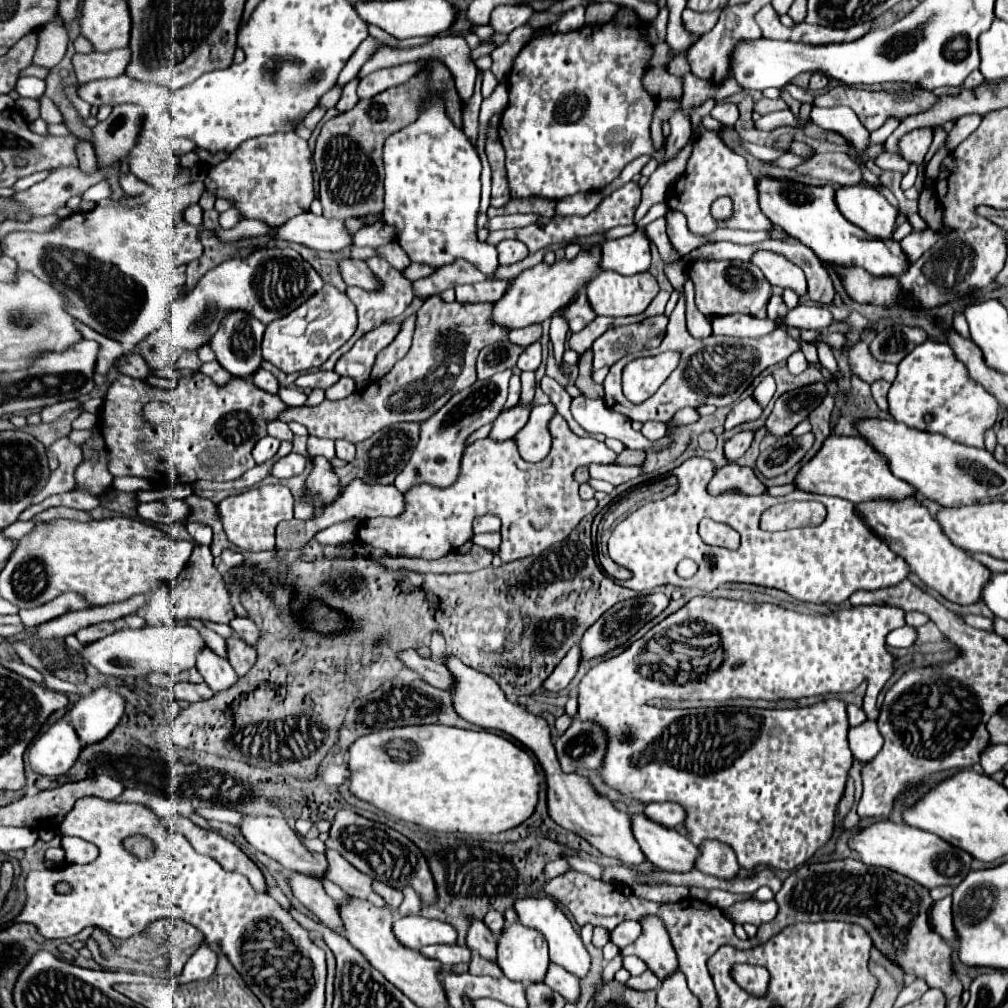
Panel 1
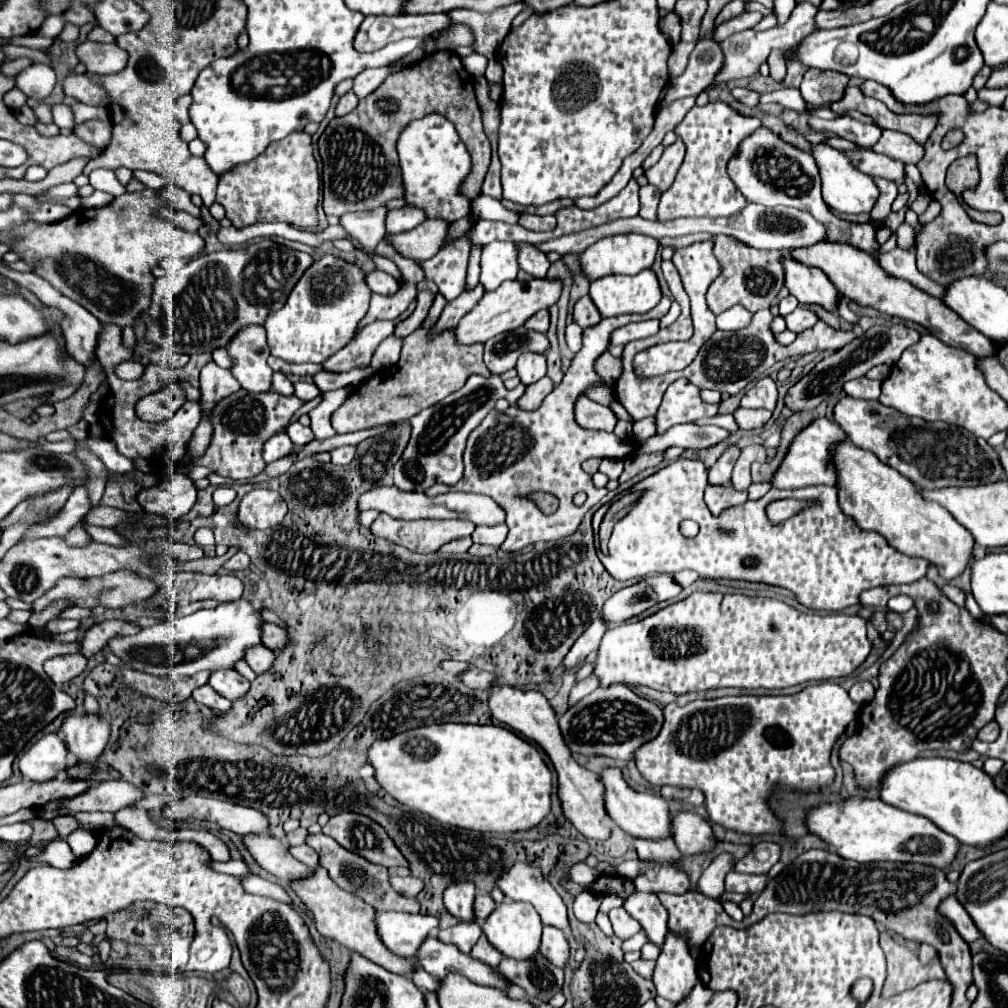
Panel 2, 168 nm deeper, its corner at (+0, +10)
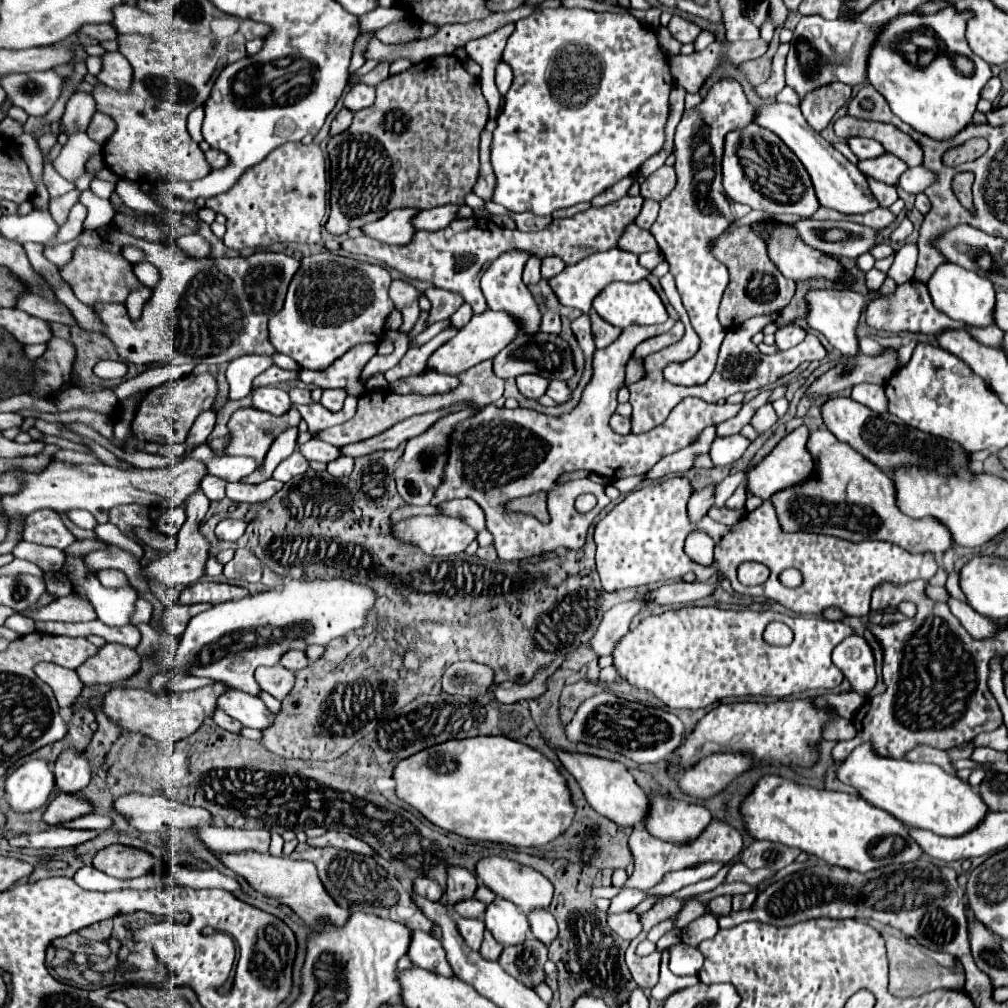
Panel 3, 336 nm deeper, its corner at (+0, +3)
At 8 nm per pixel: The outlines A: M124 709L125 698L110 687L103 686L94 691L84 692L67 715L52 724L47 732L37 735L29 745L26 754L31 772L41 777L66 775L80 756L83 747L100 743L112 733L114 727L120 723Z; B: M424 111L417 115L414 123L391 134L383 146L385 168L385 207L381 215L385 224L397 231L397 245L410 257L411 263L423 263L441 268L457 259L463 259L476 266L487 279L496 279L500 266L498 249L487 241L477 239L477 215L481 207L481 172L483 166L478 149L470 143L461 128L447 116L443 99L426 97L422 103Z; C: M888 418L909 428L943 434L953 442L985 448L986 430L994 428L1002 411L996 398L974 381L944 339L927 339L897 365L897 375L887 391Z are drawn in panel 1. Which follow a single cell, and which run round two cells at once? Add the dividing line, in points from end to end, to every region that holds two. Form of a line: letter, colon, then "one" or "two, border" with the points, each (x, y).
A: two, border (67, 714), (68, 721), (82, 747)
B: one
C: one

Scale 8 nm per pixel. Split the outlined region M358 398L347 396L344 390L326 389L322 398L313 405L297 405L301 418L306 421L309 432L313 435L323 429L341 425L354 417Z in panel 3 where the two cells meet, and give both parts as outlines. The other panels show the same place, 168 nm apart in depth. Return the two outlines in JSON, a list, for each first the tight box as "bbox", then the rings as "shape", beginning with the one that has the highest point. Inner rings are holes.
[{"bbox":[319,389,347,412],"shape":[[[326,389],[322,392],[322,398],[320,398],[319,403],[328,411],[338,412],[343,406],[347,399],[347,394],[344,390],[339,389]]]},{"bbox":[296,396,358,435],"shape":[[[347,396],[343,408],[338,412],[328,411],[319,402],[314,402],[313,405],[297,405],[296,409],[299,411],[301,418],[306,421],[309,432],[315,435],[323,429],[341,425],[341,423],[352,419],[356,414],[357,401],[358,398]]]}]

